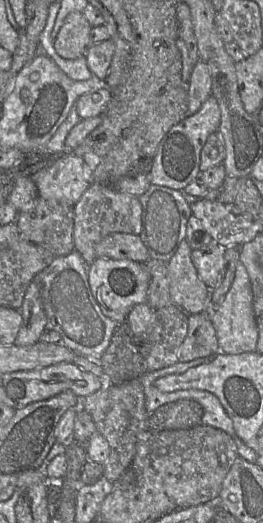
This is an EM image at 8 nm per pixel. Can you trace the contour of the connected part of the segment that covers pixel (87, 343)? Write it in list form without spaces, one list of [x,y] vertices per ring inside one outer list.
[[[72,251],[53,259],[35,278],[41,290],[42,305],[47,317],[47,329],[57,331],[61,343],[77,355],[99,362],[110,344],[117,323],[106,317],[93,297],[88,280],[88,266],[81,255]]]

